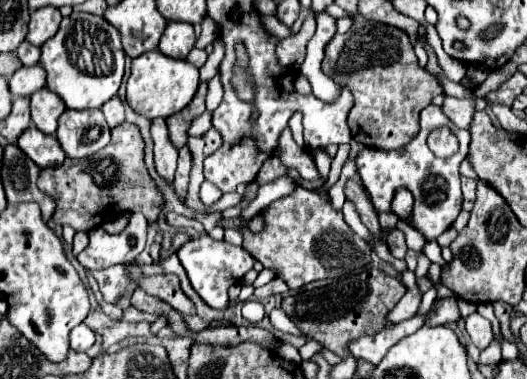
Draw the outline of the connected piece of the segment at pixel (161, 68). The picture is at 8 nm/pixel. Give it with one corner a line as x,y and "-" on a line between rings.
159,50
145,52
139,58
131,62
131,76
127,80
127,94
129,94
129,106
145,116
145,118
169,118
171,114
177,114
183,110
191,98
195,96
199,86
199,70
189,64
187,60
175,60

